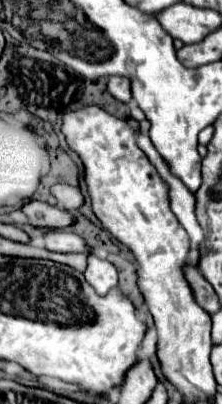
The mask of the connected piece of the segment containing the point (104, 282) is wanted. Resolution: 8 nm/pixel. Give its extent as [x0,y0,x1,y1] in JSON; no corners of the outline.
[84,254,118,294]

